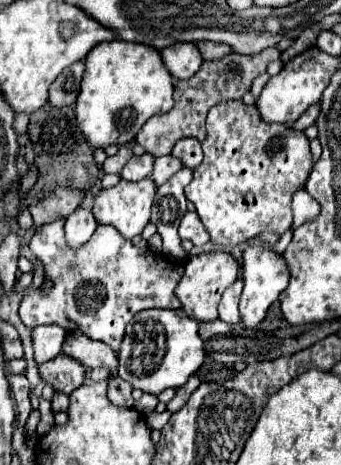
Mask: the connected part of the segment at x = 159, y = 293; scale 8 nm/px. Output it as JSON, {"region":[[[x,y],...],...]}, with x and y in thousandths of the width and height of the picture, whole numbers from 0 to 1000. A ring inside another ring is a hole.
{"region":[[[173,467],[103,497],[91,510],[91,540],[126,566],[132,600],[155,609],[150,626],[85,626],[62,656],[56,682],[79,703],[161,695],[191,712],[243,712],[279,733],[302,733],[331,755],[349,755],[367,703],[402,669],[472,660],[525,665],[513,617],[537,591],[531,566],[501,566],[478,544],[449,535],[408,535],[378,514],[349,505],[337,488],[290,484],[273,510],[232,535],[202,535],[185,486],[194,469]],[[402,566],[402,570],[396,570]]]}

